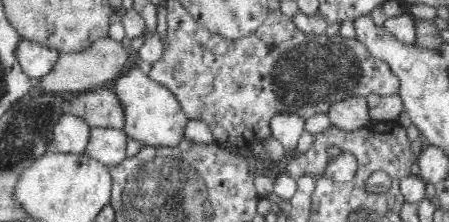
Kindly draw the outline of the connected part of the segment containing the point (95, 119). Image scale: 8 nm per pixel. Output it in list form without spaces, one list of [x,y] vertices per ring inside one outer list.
[[[99,89],[81,93],[71,101],[75,116],[80,117],[90,128],[124,129],[123,106],[114,90]]]

